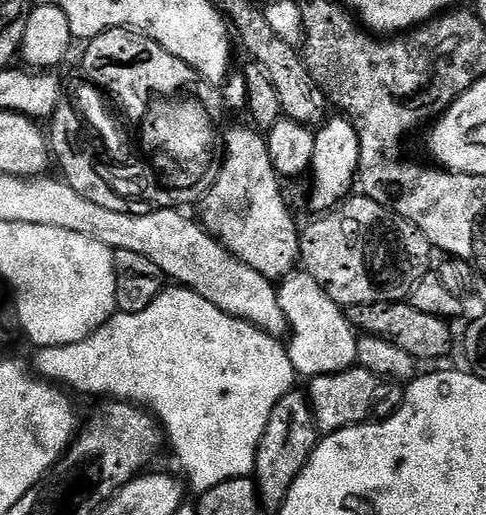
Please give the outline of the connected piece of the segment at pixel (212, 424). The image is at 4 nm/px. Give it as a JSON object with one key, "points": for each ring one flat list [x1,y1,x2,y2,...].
{"points":[[170,285,162,290,161,295,151,303,151,308,143,308,143,312,134,314,114,313,108,322,104,322,91,336,79,340,75,344,63,344,62,346,42,346,36,351,31,366,42,379,54,384,60,384,70,391,79,390,83,394,109,394,110,399,136,404,150,411,154,418,161,423,167,442,173,445,173,454,181,465,180,473,187,479,188,485,197,489,197,492,204,492,215,488,215,484,223,484,232,478,247,478,252,475,257,463,257,449,263,440,263,432,267,428,267,420,271,420,271,412,275,404,283,395,294,389,295,371,289,359,288,349,281,346,276,337,270,336,250,322,244,322,242,318,233,318,232,315,220,310,211,304,203,296,199,296,194,290,187,290,184,286]]}

